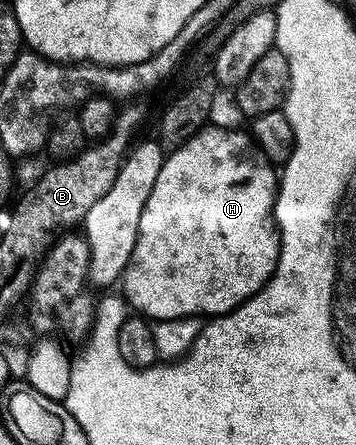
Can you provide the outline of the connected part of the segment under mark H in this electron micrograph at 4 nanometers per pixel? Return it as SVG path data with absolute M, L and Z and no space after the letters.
M208 124L184 145L164 156L161 171L141 211L141 223L133 255L123 268L122 296L136 314L152 322L178 317L228 313L270 281L279 262L281 238L275 224L277 169L263 154L250 132Z

